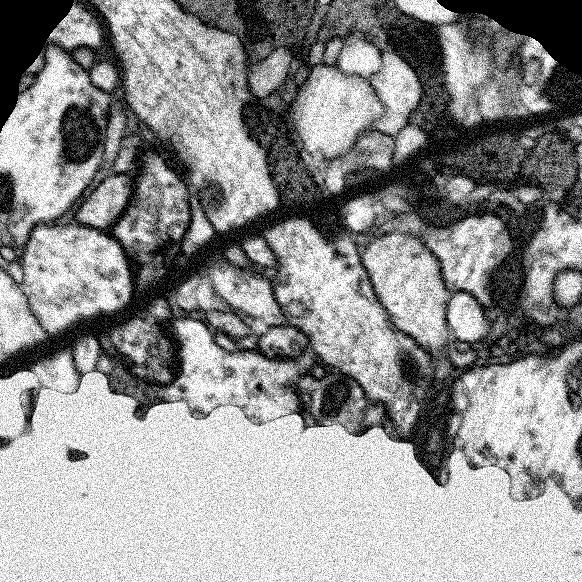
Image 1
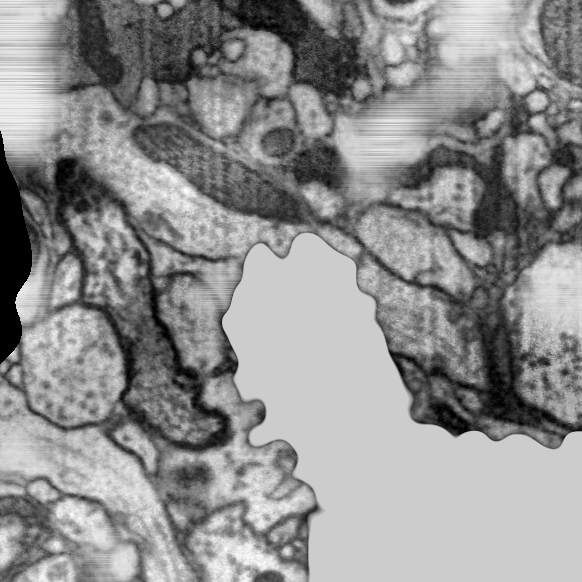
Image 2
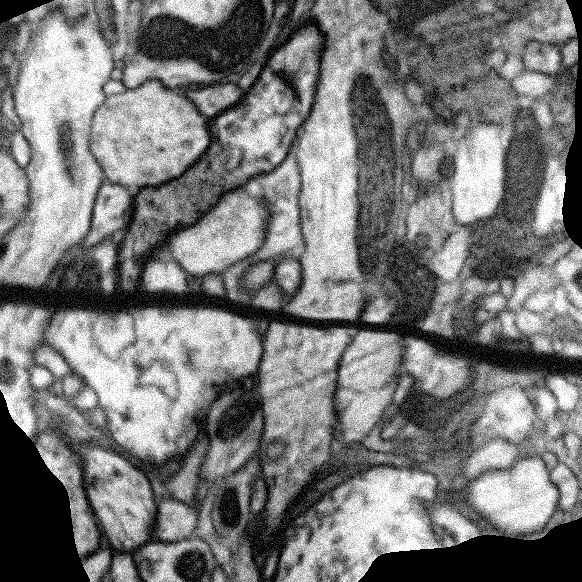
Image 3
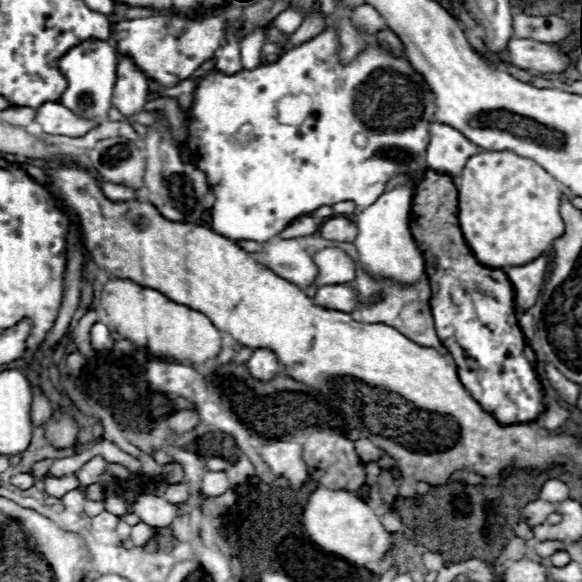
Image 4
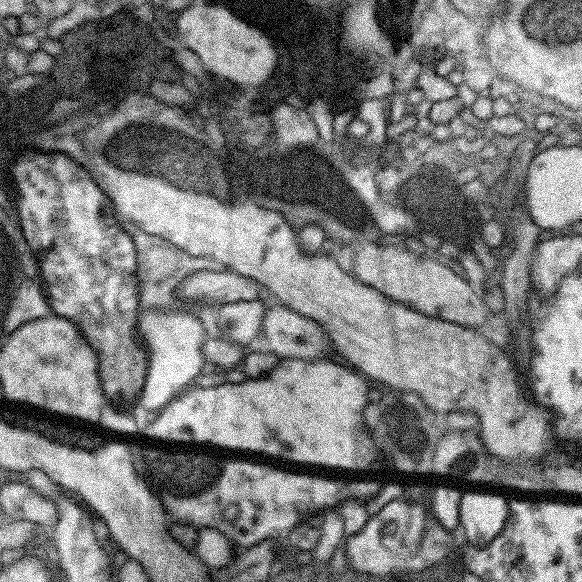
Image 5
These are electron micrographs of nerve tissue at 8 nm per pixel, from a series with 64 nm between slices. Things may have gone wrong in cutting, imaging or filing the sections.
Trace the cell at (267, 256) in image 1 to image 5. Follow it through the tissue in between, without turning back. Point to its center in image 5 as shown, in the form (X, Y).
(227, 288)

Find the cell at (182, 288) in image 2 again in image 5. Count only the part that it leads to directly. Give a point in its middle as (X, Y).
(176, 338)

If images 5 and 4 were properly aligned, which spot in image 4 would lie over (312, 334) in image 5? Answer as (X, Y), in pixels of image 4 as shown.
(258, 259)

